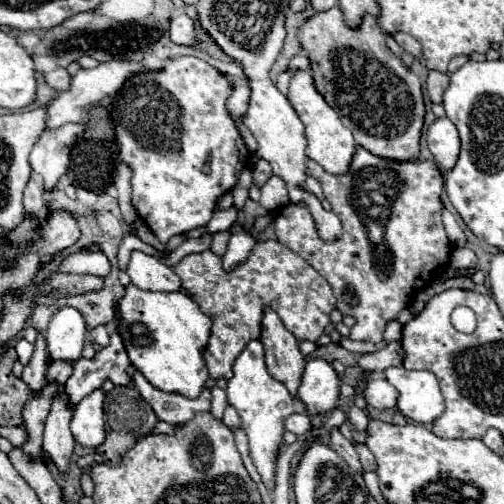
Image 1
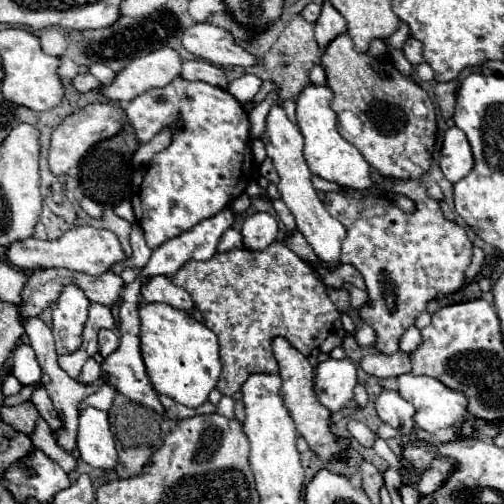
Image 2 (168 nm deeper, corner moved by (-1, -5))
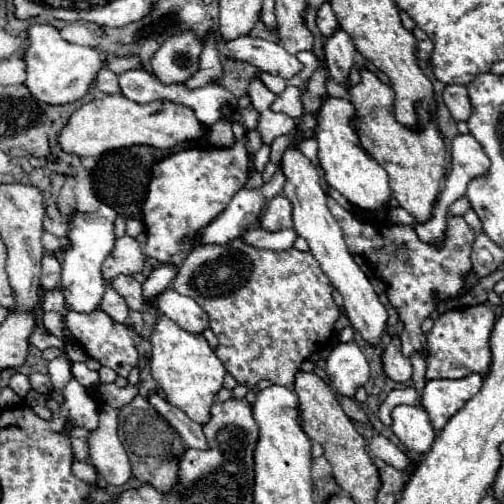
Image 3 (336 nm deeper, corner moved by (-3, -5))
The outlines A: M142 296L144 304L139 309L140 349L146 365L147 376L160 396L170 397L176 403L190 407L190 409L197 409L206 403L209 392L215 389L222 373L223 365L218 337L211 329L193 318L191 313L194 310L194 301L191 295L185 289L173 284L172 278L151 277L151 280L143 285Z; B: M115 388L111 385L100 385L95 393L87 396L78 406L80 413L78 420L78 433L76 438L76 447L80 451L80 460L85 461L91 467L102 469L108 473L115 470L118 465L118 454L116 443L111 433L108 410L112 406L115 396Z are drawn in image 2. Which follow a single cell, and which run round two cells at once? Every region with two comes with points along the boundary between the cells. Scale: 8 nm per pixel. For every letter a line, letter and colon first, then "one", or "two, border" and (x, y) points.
A: two, border (144, 302), (163, 302), (190, 314)
B: two, border (107, 412), (88, 406), (80, 414)

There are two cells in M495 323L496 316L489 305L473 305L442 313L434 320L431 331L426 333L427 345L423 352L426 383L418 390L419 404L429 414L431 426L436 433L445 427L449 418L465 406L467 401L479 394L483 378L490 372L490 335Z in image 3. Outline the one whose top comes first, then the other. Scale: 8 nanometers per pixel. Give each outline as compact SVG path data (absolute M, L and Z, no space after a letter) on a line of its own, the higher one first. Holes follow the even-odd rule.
M480 304L464 309L448 310L434 320L434 325L426 333L425 379L462 379L475 373L482 378L490 372L492 360L490 335L496 323L495 313L489 305Z
M475 373L462 379L426 380L423 388L418 390L419 404L429 414L431 426L436 433L445 427L449 418L467 401L479 394L482 383L483 378Z

